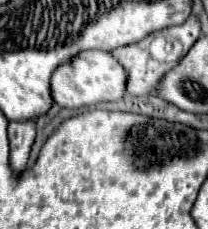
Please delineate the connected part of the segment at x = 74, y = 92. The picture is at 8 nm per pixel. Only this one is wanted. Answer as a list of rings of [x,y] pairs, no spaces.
[[[87,49],[75,55],[71,61],[59,65],[51,77],[51,97],[59,107],[79,109],[101,101],[117,101],[125,91],[123,67],[105,51]]]

